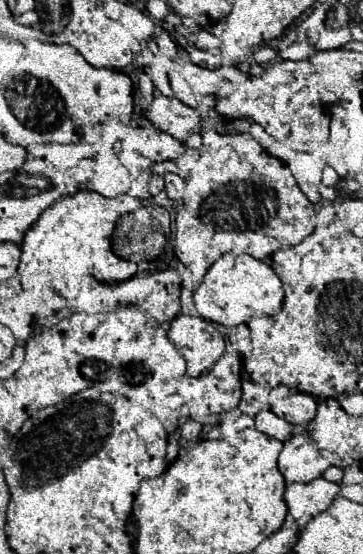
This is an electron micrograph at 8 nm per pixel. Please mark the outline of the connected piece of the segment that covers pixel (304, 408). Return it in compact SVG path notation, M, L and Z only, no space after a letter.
M290 392L272 406L272 412L290 424L304 424L316 416L316 398L304 392Z

